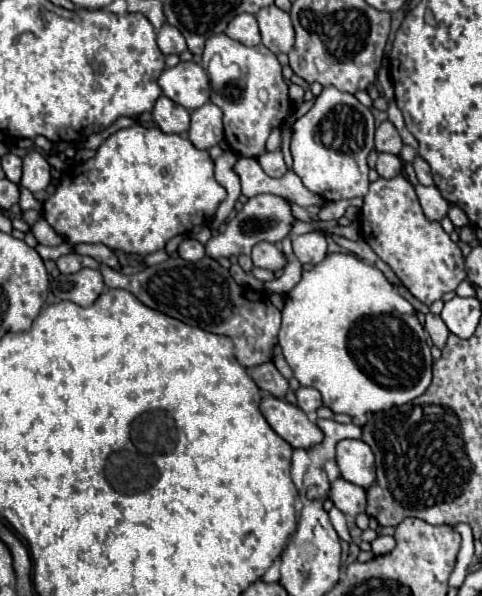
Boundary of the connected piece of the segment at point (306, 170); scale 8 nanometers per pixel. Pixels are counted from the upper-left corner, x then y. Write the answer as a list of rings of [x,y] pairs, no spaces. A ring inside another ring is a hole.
[[[328,86],[316,98],[312,110],[296,120],[290,150],[294,158],[292,170],[324,202],[364,196],[370,186],[366,158],[374,150],[374,116],[352,94]]]

